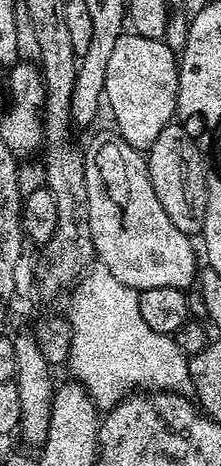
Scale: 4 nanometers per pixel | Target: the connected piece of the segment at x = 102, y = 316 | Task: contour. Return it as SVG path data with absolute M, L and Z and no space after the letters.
M101 264L92 265L70 291L70 298L71 350L67 353L65 366L71 369L70 377L88 390L96 406L100 408L115 406L140 388L183 392L190 387L188 355L183 354L181 348L177 348L172 335L153 332L153 328L145 324L139 307L139 291L121 284L121 280L117 280L117 276L109 272L109 268Z

